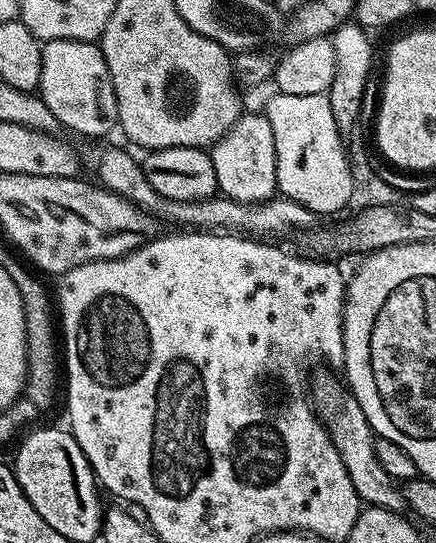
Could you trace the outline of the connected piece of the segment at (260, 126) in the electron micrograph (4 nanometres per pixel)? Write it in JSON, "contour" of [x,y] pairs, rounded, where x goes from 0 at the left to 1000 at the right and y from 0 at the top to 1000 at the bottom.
{"contour":[[[560,208],[482,273],[489,311],[498,319],[502,352],[534,370],[596,374],[624,365],[635,346],[635,282],[626,260],[626,230],[610,210]]]}

